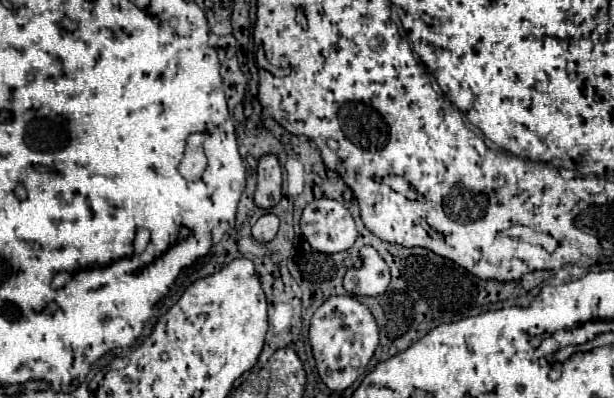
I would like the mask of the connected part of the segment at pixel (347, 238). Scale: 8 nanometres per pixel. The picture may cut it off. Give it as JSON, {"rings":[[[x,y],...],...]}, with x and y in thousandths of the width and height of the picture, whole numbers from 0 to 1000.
{"rings":[[[510,503],[490,543],[490,578],[497,603],[516,633],[559,633],[581,603],[581,573],[572,533],[549,503]]]}

